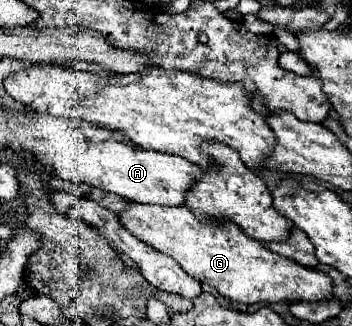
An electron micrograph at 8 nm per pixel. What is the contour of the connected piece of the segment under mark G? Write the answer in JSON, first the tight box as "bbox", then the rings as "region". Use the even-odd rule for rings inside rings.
{"bbox":[120,201,334,305],"region":[[[128,201],[128,209],[120,213],[120,223],[156,251],[176,259],[188,275],[216,287],[222,297],[232,301],[244,305],[270,305],[278,301],[326,301],[334,297],[334,281],[328,273],[304,267],[268,251],[260,241],[248,237],[234,223],[212,219],[200,221],[188,211],[188,207],[160,207]]]}

